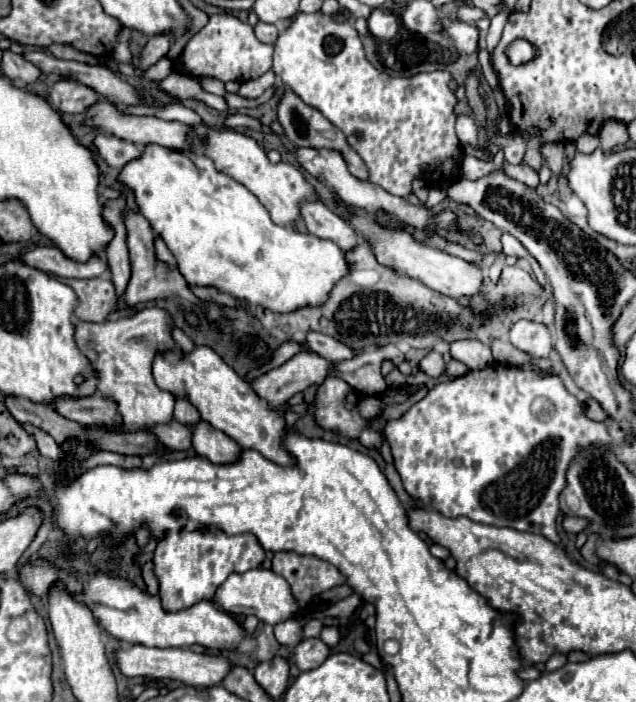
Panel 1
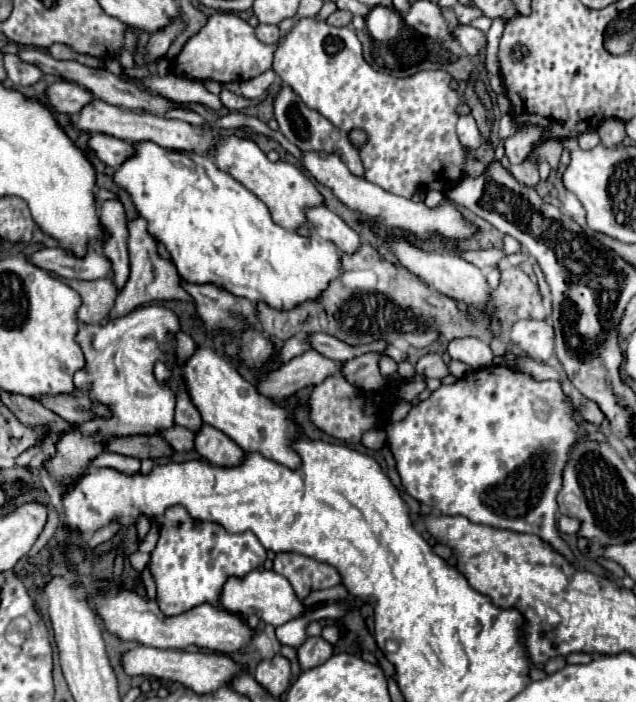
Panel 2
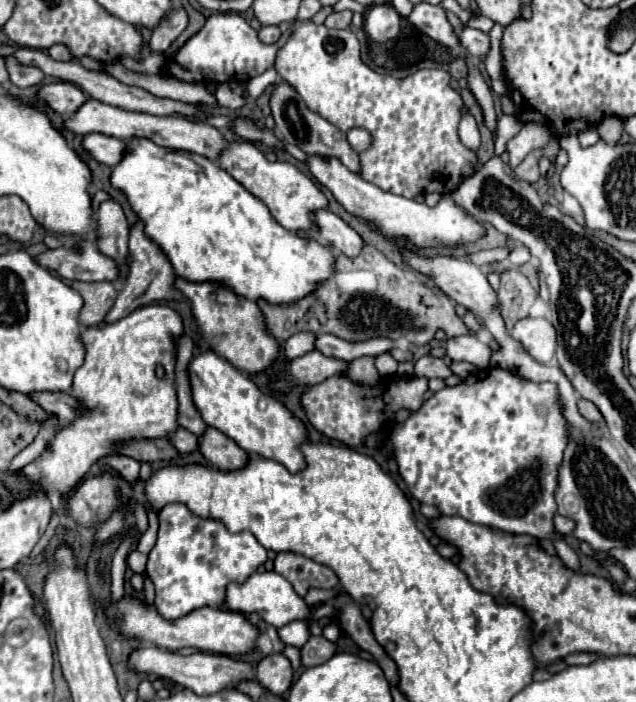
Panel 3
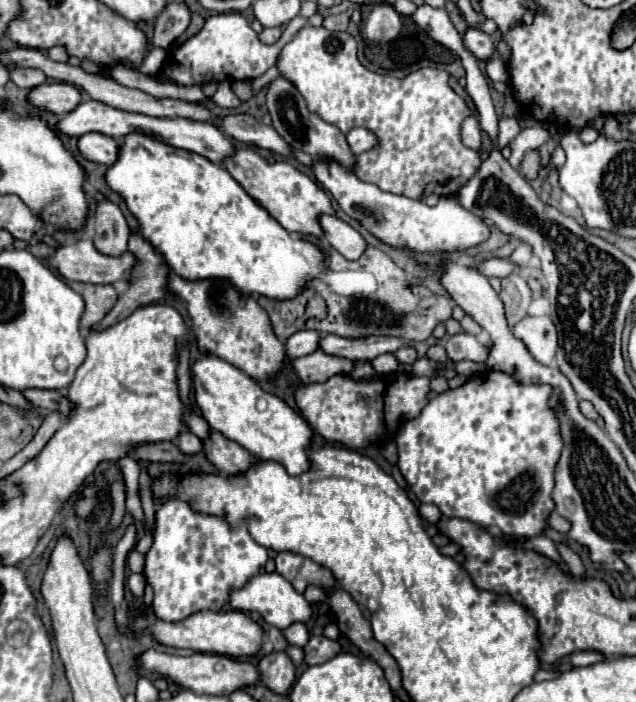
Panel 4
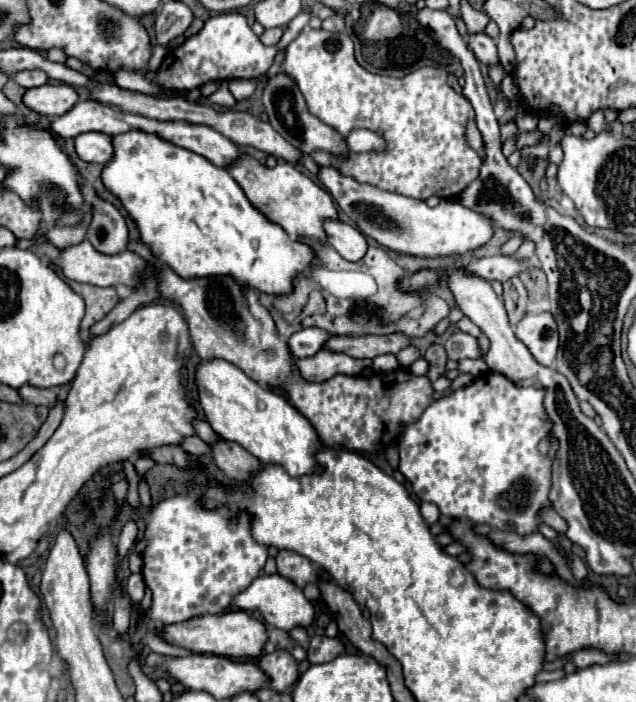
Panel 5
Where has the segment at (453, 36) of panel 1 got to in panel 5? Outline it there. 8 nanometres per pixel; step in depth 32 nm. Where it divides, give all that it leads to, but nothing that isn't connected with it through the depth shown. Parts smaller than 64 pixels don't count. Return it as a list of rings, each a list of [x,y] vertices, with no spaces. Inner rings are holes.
[[[472,34],[472,36],[468,36],[468,46],[476,54],[476,58],[480,62],[484,62],[486,66],[496,66],[500,62],[498,60],[496,42],[490,36],[486,36],[486,34]]]

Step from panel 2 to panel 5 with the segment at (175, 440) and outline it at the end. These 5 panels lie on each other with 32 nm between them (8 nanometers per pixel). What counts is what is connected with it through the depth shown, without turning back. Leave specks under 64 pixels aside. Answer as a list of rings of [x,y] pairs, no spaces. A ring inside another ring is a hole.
[[[190,436],[188,440],[184,440],[184,444],[182,444],[182,448],[188,452],[188,454],[192,454],[192,456],[202,456],[202,454],[210,454],[210,446],[206,444],[206,442],[202,442],[198,436]]]

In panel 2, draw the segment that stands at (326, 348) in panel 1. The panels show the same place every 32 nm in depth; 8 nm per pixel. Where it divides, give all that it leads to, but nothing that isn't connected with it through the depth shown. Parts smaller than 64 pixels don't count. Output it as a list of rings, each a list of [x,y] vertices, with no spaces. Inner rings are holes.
[[[312,334],[310,342],[312,342],[312,348],[318,350],[322,356],[338,360],[338,362],[352,360],[366,352],[384,352],[388,348],[388,342],[384,342],[384,340],[374,340],[374,342],[362,344],[362,346],[348,346],[346,342],[336,340],[330,334]]]

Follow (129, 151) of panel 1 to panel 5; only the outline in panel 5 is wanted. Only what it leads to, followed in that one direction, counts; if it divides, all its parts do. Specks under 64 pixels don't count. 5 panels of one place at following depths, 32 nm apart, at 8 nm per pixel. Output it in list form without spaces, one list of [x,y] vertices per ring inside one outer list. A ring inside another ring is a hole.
[[[84,132],[74,138],[74,150],[84,162],[106,164],[112,158],[112,140],[102,132]]]

